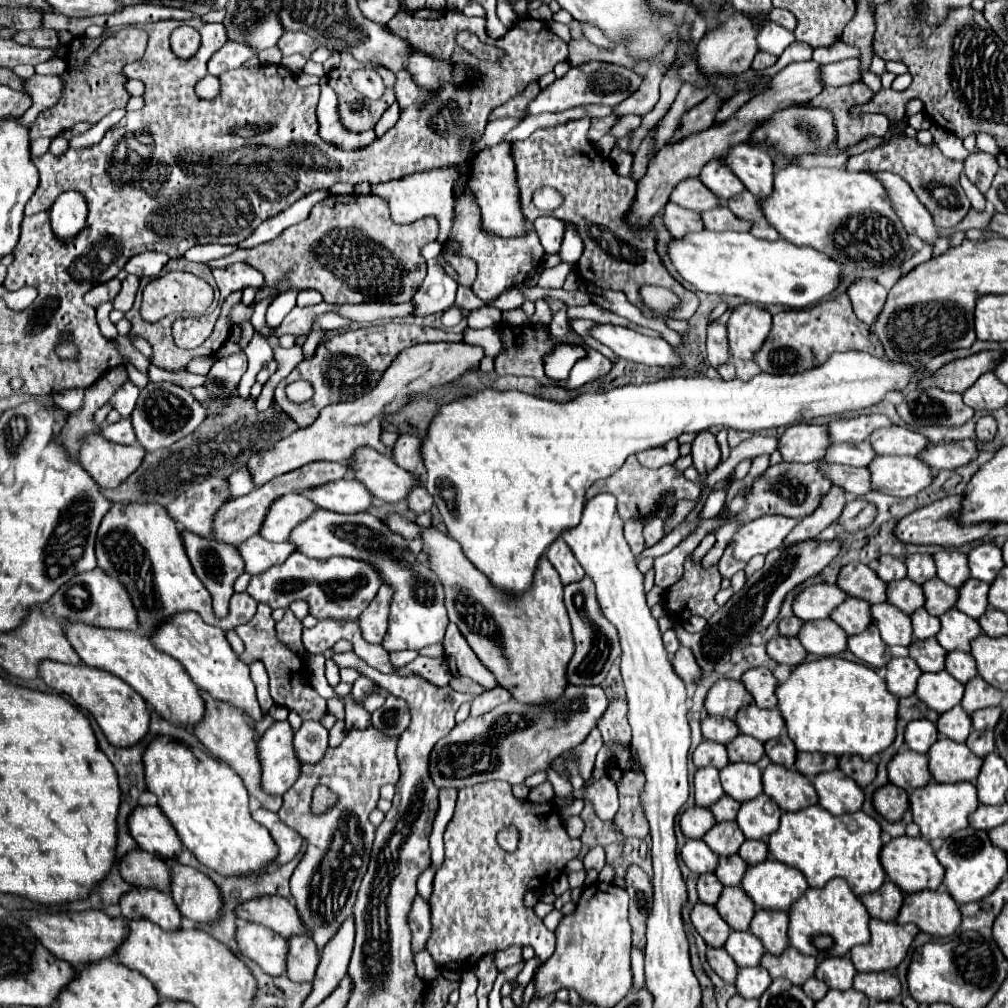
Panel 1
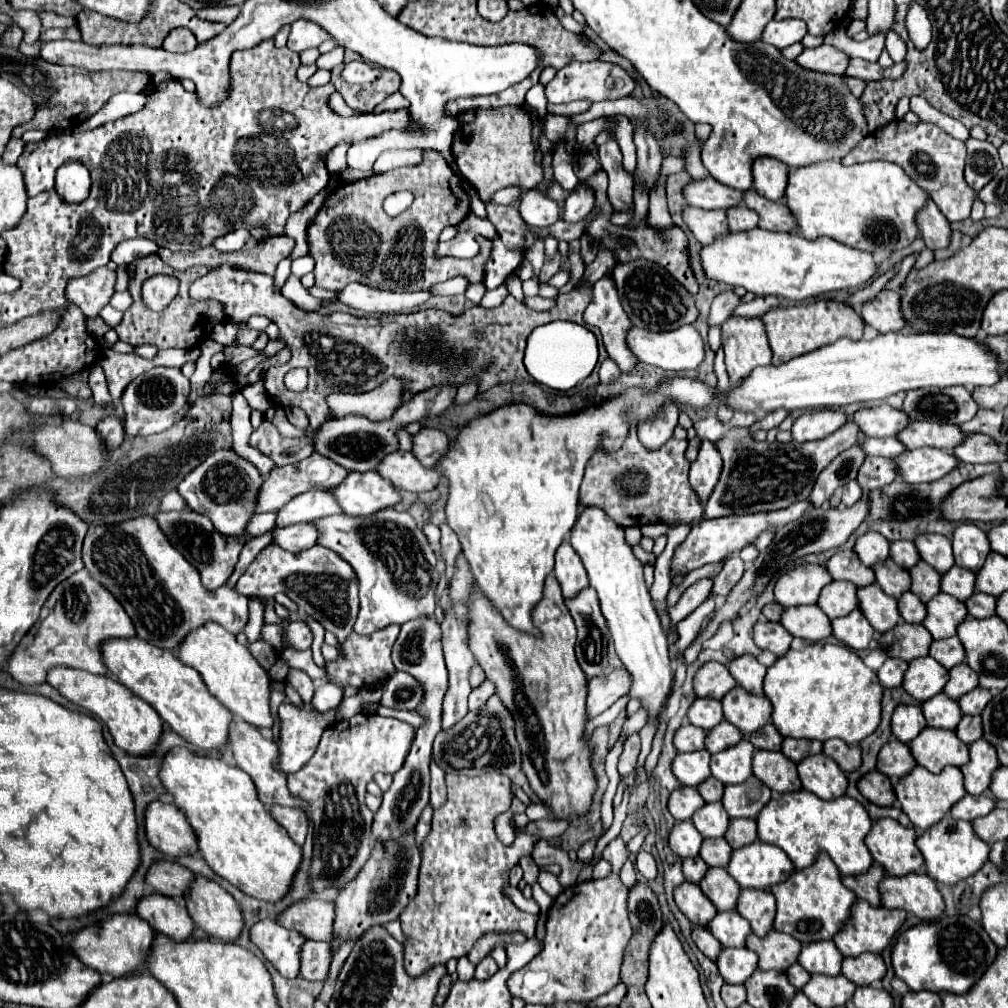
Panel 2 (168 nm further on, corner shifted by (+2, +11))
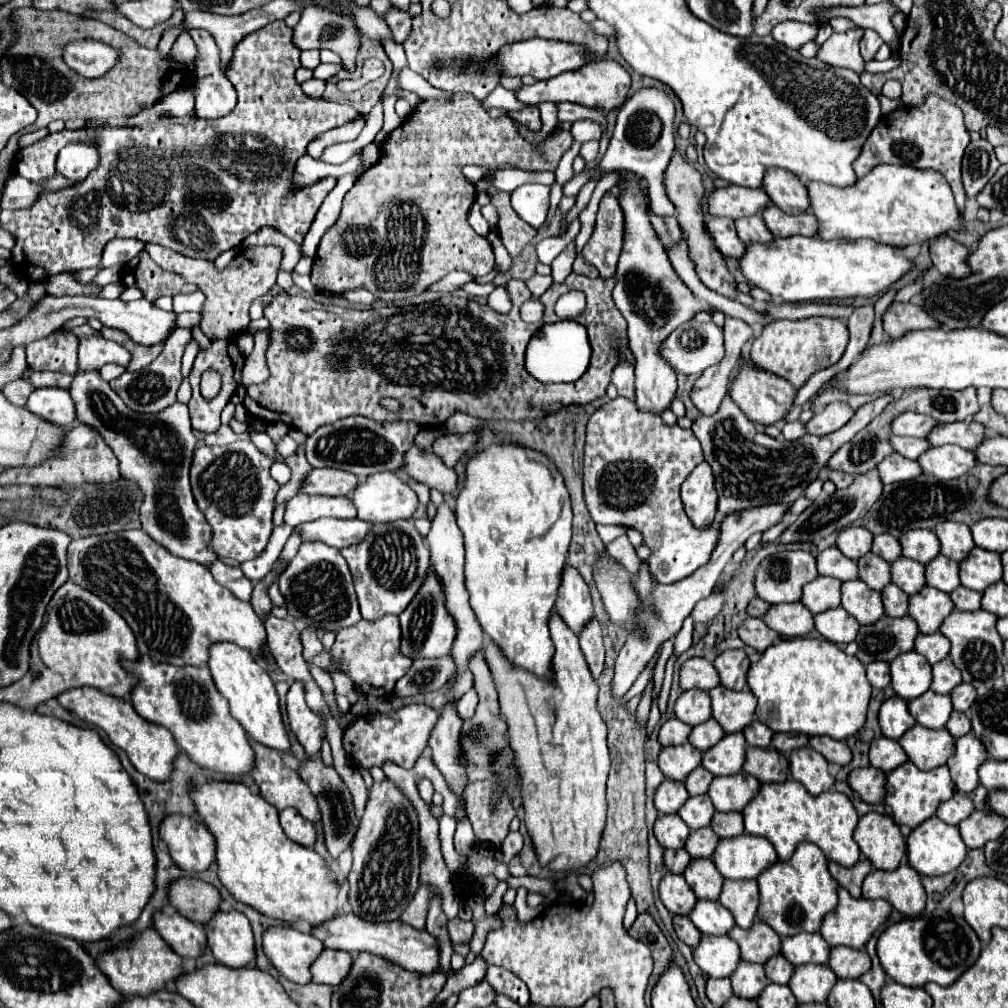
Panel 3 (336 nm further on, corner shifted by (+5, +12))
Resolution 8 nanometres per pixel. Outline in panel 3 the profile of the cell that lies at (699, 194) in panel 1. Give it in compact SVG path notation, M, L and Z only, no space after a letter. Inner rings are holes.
M724 187L716 189L708 197L708 213L712 217L728 217L728 219L740 219L740 217L752 217L762 213L770 205L770 197L764 193L764 189L748 189L748 187Z

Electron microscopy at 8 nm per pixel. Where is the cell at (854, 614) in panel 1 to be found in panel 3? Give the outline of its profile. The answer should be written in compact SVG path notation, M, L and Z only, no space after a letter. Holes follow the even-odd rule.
M816 577L804 585L800 603L804 603L812 613L820 613L840 605L840 581L832 577Z

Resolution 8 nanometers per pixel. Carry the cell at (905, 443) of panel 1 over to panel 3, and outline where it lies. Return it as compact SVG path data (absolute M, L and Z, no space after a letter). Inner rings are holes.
M956 421L956 423L946 423L946 425L938 425L936 429L932 429L932 433L928 435L928 441L938 447L938 445L958 445L962 449L970 449L976 451L978 445L986 439L986 427L978 421Z

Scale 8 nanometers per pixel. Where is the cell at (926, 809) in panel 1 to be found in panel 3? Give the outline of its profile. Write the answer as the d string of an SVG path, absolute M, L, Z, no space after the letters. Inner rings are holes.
M906 761L898 769L888 773L884 803L892 809L892 817L898 825L908 825L910 829L918 827L922 821L932 817L942 801L948 801L954 795L954 785L946 765L940 765L930 771L920 771L912 761Z

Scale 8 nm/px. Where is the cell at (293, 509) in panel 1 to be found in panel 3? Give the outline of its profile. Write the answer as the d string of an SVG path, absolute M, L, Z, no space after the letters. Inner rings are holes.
M296 495L286 503L284 521L292 527L316 521L320 517L356 517L356 507L348 497L324 497L324 495Z

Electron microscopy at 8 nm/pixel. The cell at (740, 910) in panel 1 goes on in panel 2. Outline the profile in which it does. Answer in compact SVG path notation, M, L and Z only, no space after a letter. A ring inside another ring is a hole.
M709 868L707 878L703 878L699 886L717 910L735 910L741 886L735 882L735 878L731 878L725 868Z

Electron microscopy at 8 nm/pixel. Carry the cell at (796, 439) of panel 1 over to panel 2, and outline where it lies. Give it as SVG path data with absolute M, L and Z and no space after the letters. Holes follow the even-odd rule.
M819 410L801 414L791 428L791 436L795 442L823 440L833 432L837 432L845 424L845 418L847 416L837 410Z

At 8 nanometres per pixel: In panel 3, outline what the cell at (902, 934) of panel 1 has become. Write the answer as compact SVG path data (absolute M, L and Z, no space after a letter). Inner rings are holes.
M838 889L838 905L834 911L828 913L828 917L822 919L820 935L826 939L826 943L830 947L846 945L852 949L864 949L864 945L868 943L872 933L888 919L890 911L892 911L892 907L884 899L864 899L864 897L854 899L852 895L844 893L844 889Z

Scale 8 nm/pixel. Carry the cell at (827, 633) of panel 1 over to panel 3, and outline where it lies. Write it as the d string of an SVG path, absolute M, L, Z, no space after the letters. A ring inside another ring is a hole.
M800 601L778 603L766 611L764 623L782 637L798 637L814 629L814 615Z

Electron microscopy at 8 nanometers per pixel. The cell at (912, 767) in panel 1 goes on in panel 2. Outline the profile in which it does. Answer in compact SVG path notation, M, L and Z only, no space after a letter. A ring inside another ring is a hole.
M889 740L881 752L879 752L879 760L877 760L877 770L887 774L889 778L903 778L905 774L909 774L913 768L917 766L911 750L907 744L899 742L899 740Z

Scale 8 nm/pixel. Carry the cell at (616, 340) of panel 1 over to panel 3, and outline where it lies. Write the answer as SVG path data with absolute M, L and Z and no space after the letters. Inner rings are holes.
M686 321L662 345L662 357L678 373L702 373L724 359L724 331L714 321Z

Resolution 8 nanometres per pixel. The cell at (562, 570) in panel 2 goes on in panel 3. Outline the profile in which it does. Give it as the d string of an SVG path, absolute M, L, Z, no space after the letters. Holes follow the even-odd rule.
M566 567L564 571L564 583L560 585L556 613L576 635L580 635L586 629L586 625L594 619L590 589L580 577L580 573L572 567Z

